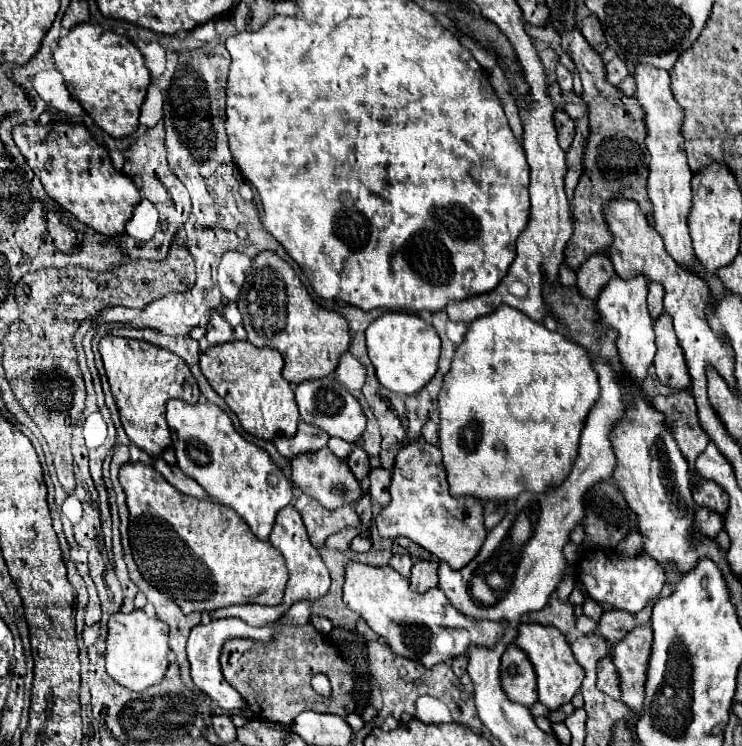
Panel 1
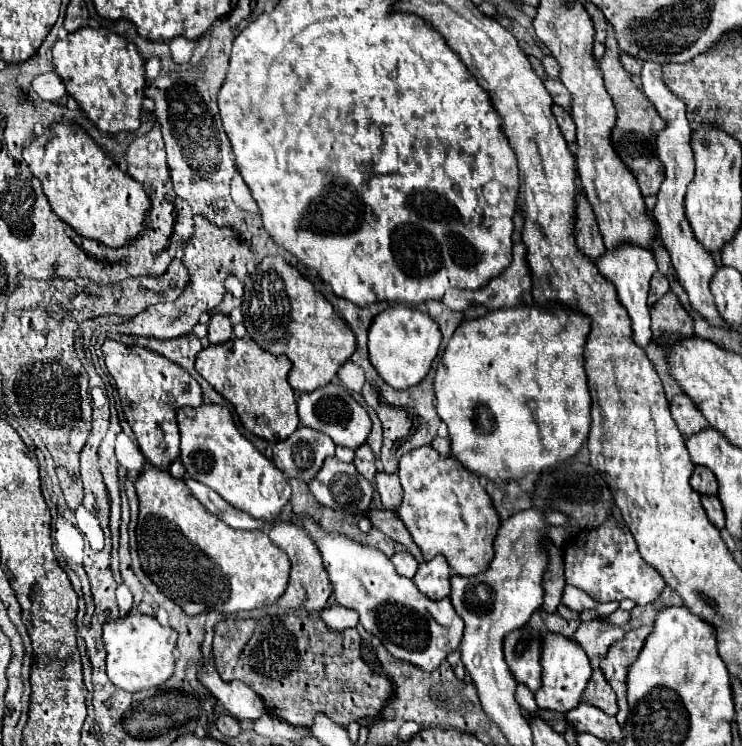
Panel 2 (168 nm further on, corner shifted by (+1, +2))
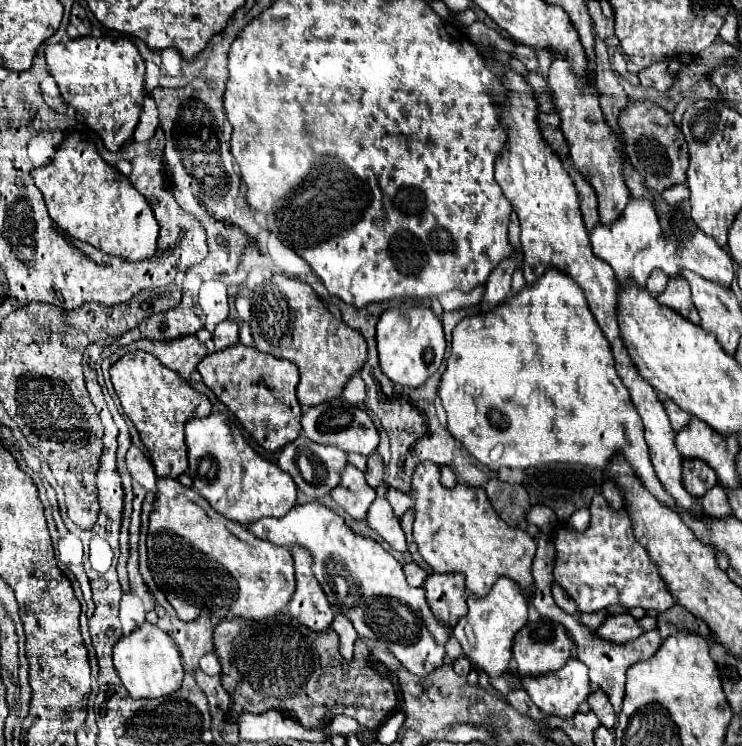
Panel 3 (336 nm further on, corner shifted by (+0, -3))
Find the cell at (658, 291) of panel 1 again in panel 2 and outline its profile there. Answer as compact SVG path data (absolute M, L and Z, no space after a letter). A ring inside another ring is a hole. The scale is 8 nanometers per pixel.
M654 273L652 281L650 281L650 293L648 293L648 305L652 305L654 301L658 301L662 295L666 295L670 291L668 279L662 273Z

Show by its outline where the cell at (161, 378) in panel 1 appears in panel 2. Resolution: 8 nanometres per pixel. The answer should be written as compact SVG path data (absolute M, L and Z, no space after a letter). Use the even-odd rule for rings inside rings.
M106 341L102 345L106 367L116 381L116 389L122 401L122 411L130 423L138 445L148 463L160 469L168 469L172 461L180 457L180 433L176 423L176 409L200 407L202 389L182 367L162 359L156 351L146 351L138 345L122 345L118 341Z

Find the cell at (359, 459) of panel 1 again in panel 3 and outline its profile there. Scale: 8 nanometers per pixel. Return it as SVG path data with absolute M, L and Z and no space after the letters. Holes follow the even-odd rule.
M373 452L367 460L367 470L365 470L365 480L371 488L377 488L383 482L383 460L377 452Z

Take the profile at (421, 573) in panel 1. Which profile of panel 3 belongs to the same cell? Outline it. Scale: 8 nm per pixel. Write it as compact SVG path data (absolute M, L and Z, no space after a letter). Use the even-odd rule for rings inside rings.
M449 572L449 574L429 574L423 584L427 592L427 600L435 612L435 616L447 624L449 628L455 626L455 620L467 612L467 588L463 574Z

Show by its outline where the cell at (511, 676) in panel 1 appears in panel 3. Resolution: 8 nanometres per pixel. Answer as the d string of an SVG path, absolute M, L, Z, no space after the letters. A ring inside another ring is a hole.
M549 620L529 622L513 638L513 660L517 664L519 676L541 676L547 672L555 672L563 668L569 656L571 656L571 642L567 630L561 624Z

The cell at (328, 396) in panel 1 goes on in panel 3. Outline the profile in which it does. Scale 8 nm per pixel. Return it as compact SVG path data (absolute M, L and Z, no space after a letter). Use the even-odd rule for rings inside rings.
M337 396L329 402L323 402L319 406L307 408L303 412L301 424L303 424L303 432L309 440L315 440L317 444L335 446L335 448L341 448L345 452L357 452L357 454L369 456L375 452L375 448L379 444L379 434L377 434L373 420L365 414L365 410L349 404L341 396Z

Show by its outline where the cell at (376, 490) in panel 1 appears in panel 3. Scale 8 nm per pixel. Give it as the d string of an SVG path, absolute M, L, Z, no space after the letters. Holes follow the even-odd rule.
M389 488L385 498L389 500L389 504L391 504L391 508L393 508L395 516L401 516L405 510L409 510L409 508L413 506L411 496L409 496L409 494L405 494L405 492L401 492L401 490L395 490L395 488Z

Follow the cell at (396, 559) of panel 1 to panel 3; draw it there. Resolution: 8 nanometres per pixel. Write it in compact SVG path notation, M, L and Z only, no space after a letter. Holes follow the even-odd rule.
M409 562L409 564L403 564L403 572L405 572L405 578L407 578L407 584L411 586L421 586L427 572L423 568L419 568L415 562Z

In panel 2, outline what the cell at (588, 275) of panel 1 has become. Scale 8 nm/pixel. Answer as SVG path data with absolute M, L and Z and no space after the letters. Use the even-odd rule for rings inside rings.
M584 189L578 191L578 223L576 223L576 243L578 249L588 255L592 261L596 257L600 257L604 253L604 243L602 243L602 235L598 231L598 223L594 219L594 211L584 195Z

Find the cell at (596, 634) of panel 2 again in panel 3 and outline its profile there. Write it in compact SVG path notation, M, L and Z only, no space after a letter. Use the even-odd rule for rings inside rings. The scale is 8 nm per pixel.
M629 614L619 616L607 616L605 622L595 630L595 634L601 640L613 642L613 644L627 644L629 640L635 640L643 634L643 630L637 626L637 620Z

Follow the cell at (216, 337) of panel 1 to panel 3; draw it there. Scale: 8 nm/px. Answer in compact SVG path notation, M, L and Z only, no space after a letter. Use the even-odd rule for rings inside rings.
M223 320L217 324L215 332L213 332L213 344L215 350L225 350L233 344L239 342L239 326L233 320Z

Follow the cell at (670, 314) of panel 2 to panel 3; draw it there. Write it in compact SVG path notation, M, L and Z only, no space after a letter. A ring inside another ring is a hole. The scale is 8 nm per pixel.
M681 276L669 280L665 292L657 298L657 302L667 304L667 308L675 310L677 314L681 314L683 318L691 320L693 324L699 324L699 314L697 314L697 308L693 306L693 302L691 302L689 284Z

